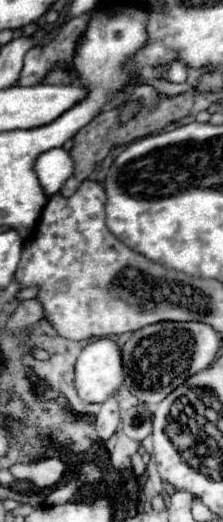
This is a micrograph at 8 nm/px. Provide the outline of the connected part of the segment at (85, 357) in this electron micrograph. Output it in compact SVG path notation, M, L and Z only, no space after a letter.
M109 338L87 344L75 364L75 388L85 402L105 402L125 380L121 346Z

